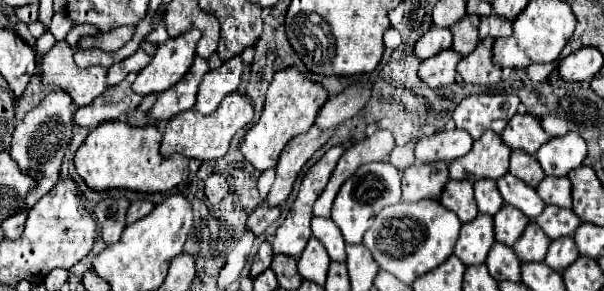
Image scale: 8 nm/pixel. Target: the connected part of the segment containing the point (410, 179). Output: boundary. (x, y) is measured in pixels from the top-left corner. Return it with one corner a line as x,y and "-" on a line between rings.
445,162
431,164
415,164
403,170
403,200
419,202
419,200
439,200
445,182
449,180
449,170

